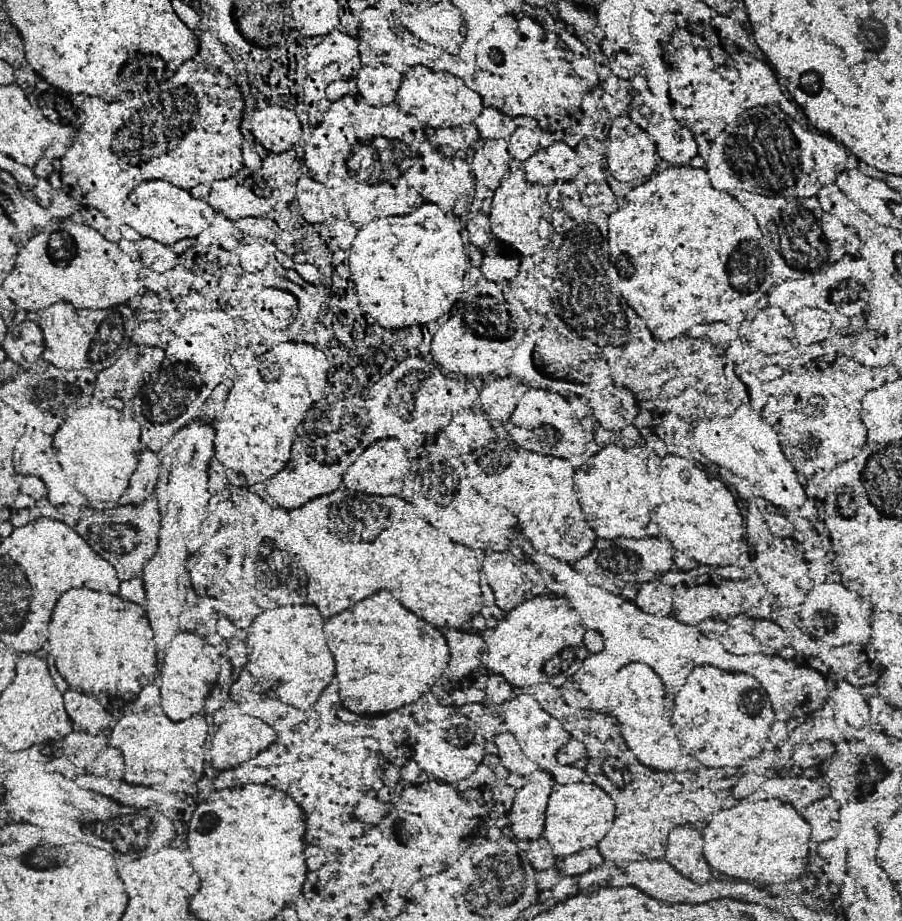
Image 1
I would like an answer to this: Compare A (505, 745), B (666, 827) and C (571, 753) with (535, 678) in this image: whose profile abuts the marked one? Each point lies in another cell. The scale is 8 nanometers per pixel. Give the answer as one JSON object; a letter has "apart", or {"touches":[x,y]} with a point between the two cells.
{"A":"apart","B":{"touches":[541,683]},"C":"apart"}

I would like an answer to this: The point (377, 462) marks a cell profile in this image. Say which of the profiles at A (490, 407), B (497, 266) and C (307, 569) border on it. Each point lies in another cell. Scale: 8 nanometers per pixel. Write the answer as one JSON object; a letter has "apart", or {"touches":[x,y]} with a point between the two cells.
{"A":"apart","B":"apart","C":{"touches":[370,494]}}

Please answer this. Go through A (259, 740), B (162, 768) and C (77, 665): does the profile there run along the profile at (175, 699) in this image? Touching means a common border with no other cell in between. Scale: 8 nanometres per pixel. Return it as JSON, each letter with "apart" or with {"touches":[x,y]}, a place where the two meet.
{"A":"apart","B":{"touches":[164,711]},"C":{"touches":[157,672]}}

